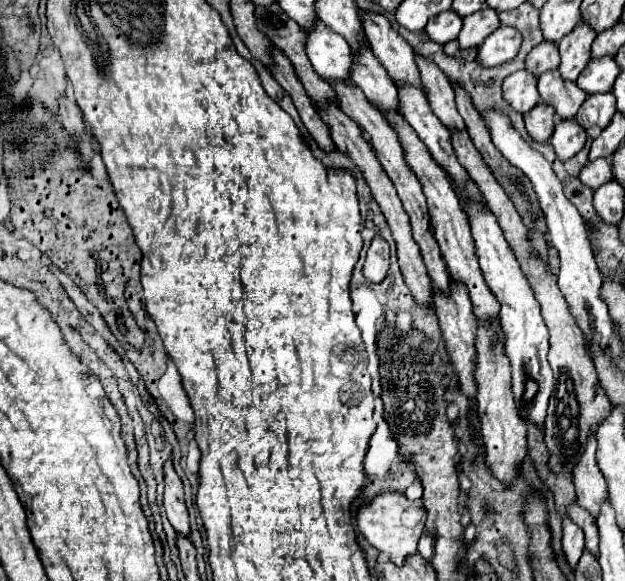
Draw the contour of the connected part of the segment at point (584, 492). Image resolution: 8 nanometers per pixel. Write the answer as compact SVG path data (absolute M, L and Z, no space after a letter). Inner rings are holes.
M594 434L588 436L586 452L574 468L574 486L576 486L578 506L586 508L596 522L596 514L600 514L600 502L604 502L604 498L608 498L608 490L606 490L606 480L600 474L600 468L596 464Z

